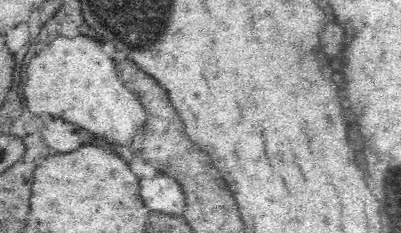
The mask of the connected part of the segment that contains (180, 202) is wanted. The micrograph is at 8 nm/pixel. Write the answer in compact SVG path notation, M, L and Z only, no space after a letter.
M162 172L156 178L142 178L140 196L145 206L152 210L152 215L162 214L172 217L183 217L186 199L180 183Z

